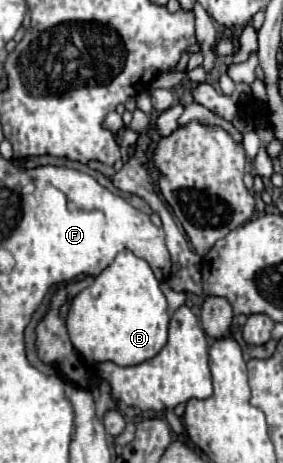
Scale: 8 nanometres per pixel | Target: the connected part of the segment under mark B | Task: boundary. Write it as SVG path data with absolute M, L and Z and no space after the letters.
M121 252L91 286L81 290L67 314L73 348L89 362L135 366L151 360L167 344L167 300L149 264L133 252Z

